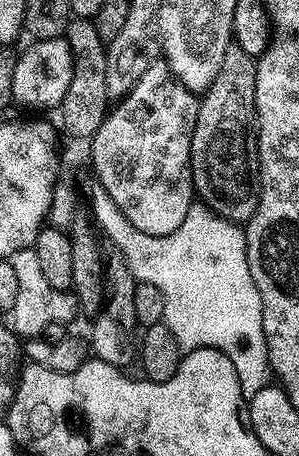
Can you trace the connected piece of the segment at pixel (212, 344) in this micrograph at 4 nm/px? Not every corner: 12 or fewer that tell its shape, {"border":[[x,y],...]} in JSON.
{"border":[[98,182],[90,216],[158,286],[181,349],[226,353],[269,387],[244,228],[196,202],[142,234]]}

